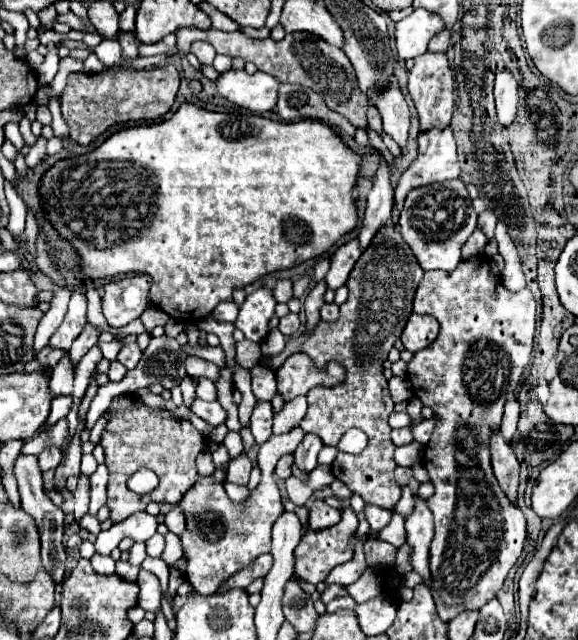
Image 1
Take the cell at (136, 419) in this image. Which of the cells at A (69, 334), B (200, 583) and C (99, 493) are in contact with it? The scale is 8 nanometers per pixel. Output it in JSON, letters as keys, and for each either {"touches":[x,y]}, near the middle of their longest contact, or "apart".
{"A":"apart","B":{"touches":[189,489]},"C":{"touches":[107,482]}}

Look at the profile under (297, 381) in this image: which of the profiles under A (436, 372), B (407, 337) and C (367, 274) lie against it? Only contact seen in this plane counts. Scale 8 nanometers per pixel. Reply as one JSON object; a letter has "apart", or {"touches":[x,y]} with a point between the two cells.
{"A":"apart","B":"apart","C":{"touches":[324,368]}}

